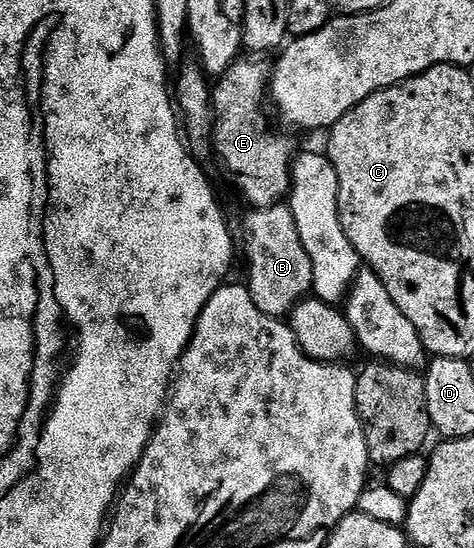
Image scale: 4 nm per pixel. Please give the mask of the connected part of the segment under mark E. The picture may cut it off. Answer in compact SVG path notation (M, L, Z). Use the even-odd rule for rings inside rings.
M238 58L230 68L223 73L219 79L216 81L215 87L211 92L211 99L213 101L213 151L215 153L216 159L221 159L221 164L226 168L227 171L233 175L233 180L237 183L237 188L242 192L243 195L246 196L247 199L253 203L252 207L254 209L259 208L270 208L271 206L275 206L276 204L282 203L289 195L289 185L293 179L293 162L295 159L295 151L293 152L293 140L289 136L284 136L281 132L272 132L269 129L269 124L265 121L265 112L261 109L261 103L266 103L267 100L267 85L271 80L271 68L267 63L264 64L264 59L261 58L249 58L253 60L245 60L245 58Z

